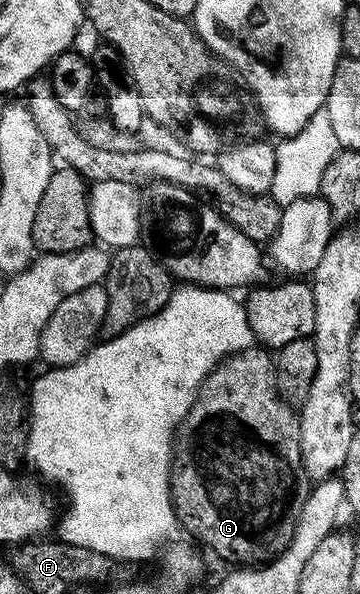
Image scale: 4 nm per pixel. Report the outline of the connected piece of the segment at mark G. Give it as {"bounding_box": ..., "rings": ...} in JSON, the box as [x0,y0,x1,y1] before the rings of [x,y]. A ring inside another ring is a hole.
{"bounding_box":[169,349,311,565],"rings":[[[250,349],[231,355],[217,364],[216,369],[205,379],[205,384],[197,392],[197,399],[187,413],[185,422],[181,424],[175,440],[175,458],[169,477],[169,488],[173,498],[173,509],[177,512],[180,526],[182,528],[185,526],[202,548],[210,547],[219,558],[230,559],[233,565],[260,565],[288,549],[297,523],[301,519],[303,505],[309,496],[311,480],[305,471],[305,464],[301,461],[301,420],[294,404],[290,403],[277,387],[275,363],[268,350]]]}

